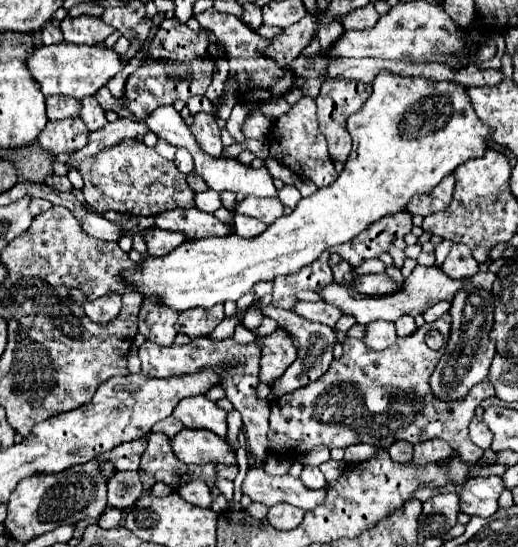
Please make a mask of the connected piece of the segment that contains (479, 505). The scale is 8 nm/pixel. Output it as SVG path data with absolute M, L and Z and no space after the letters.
M470 477L460 491L460 511L478 517L490 517L498 509L498 497L502 489L502 477Z

